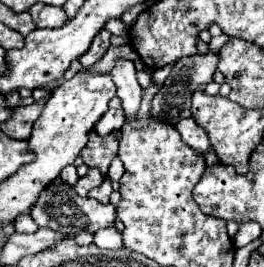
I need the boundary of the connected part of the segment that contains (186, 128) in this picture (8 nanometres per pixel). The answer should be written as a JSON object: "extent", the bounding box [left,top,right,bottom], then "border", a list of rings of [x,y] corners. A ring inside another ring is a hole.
{"extent":[175,117,211,153],"border":[[[193,117],[181,119],[181,121],[175,125],[175,129],[181,133],[181,139],[183,139],[189,147],[193,147],[195,151],[201,151],[201,153],[211,151],[209,135],[205,133],[205,129],[201,129],[201,127],[197,125],[197,121],[193,121]]]}

